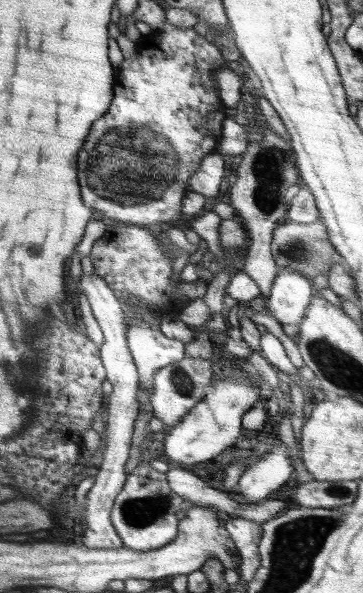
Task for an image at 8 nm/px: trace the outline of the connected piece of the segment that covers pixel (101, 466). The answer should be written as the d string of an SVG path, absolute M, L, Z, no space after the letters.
M95 272L91 274L83 273L78 287L86 295L92 313L103 331L104 343L99 346L99 355L106 372L106 380L114 388L105 400L108 419L103 436L104 449L96 463L98 474L95 477L95 482L86 494L86 517L84 519L87 528L85 531L80 532L83 535L84 546L88 548L116 549L120 548L123 543L112 525L110 515L116 496L122 491L124 483L126 483L127 473L125 467L132 445L131 437L134 433L134 421L140 413L138 370L126 341L126 316L124 316L122 301L112 293L112 289L106 285L106 281L100 275L96 275Z

